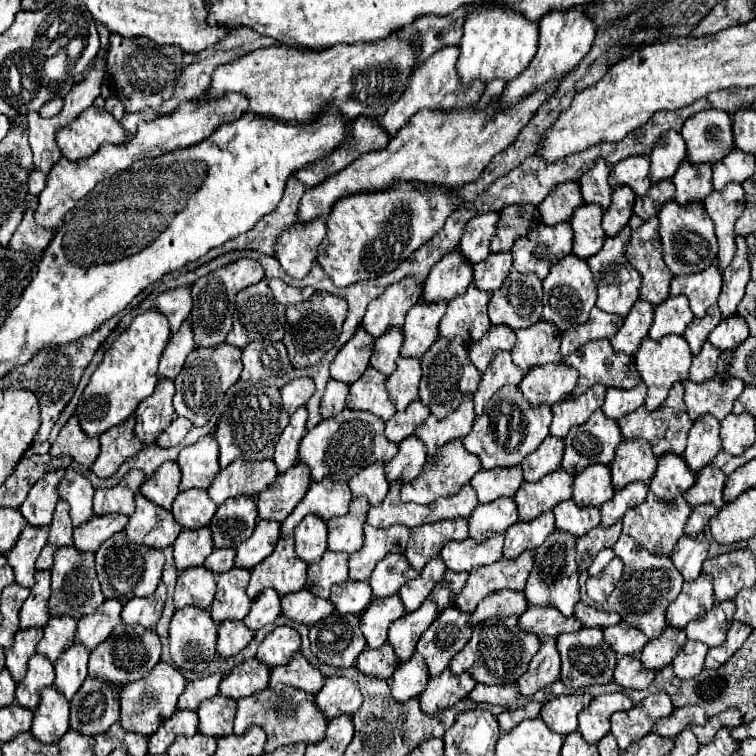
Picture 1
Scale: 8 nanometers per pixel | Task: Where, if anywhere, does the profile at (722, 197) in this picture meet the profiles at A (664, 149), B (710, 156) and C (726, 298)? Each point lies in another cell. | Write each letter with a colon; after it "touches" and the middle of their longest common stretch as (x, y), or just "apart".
A: apart
B: apart
C: touches (734, 253)

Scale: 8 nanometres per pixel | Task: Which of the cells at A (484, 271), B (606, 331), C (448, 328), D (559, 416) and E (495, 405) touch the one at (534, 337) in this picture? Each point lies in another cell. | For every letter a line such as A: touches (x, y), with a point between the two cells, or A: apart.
A: apart
B: touches (559, 346)
C: apart
D: apart
E: apart

